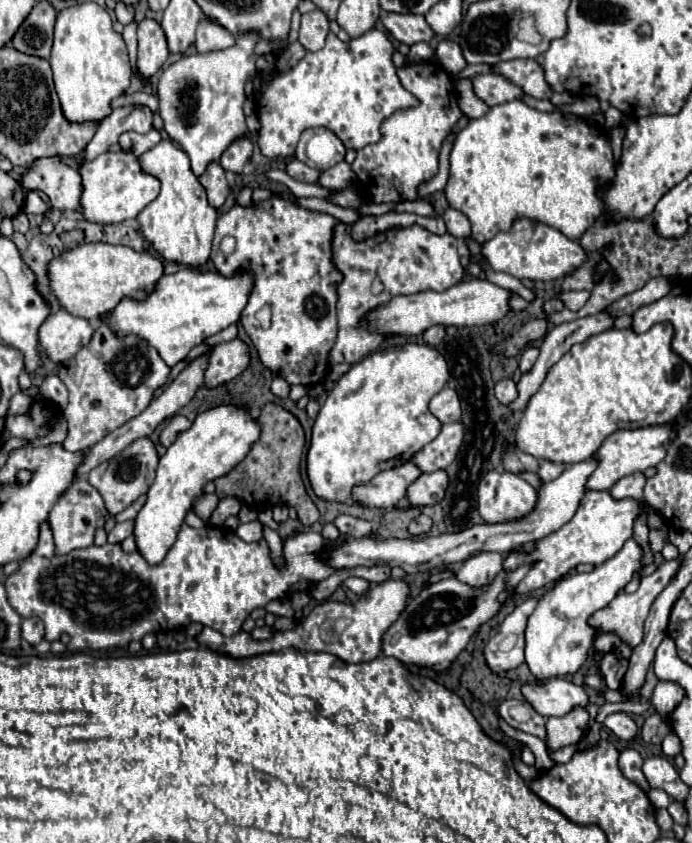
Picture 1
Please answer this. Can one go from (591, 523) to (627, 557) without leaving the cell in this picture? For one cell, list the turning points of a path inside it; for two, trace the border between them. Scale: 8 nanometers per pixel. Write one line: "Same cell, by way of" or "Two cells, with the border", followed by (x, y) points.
Two cells, with the border (596, 566), (602, 565), (607, 559), (611, 559), (615, 553), (621, 550), (625, 541), (632, 538)

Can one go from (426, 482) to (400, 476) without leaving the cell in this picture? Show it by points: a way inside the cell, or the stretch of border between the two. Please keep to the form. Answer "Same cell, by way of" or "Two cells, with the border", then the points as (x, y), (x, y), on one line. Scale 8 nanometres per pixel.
Two cells, with the border (405, 500), (405, 495), (407, 494), (407, 487), (413, 481), (415, 481), (415, 479), (419, 477), (419, 475), (422, 472)

